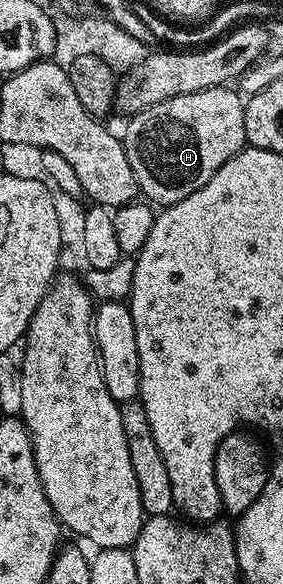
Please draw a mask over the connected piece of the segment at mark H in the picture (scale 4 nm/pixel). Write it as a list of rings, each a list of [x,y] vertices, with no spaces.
[[[224,85],[185,92],[128,116],[129,124],[125,127],[125,135],[123,134],[127,161],[131,161],[131,173],[135,173],[138,192],[150,204],[168,205],[183,201],[183,197],[207,185],[207,181],[215,177],[217,170],[246,146],[245,103],[242,96],[231,88],[232,86]]]

